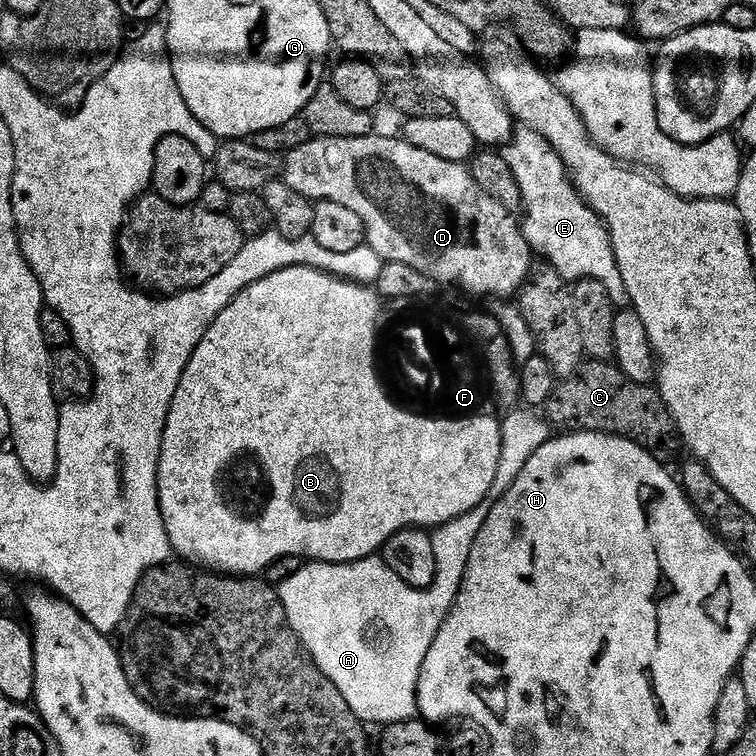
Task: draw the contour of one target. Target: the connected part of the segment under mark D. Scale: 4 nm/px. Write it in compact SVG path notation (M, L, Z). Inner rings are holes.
M379 134L362 138L318 138L310 144L293 147L289 152L292 153L284 160L282 183L290 186L290 190L298 190L298 194L302 194L307 200L338 202L338 206L346 206L346 210L358 214L358 218L362 218L364 223L367 247L372 248L374 254L381 256L387 263L410 266L410 270L418 270L418 274L422 274L425 281L432 283L433 280L436 284L453 284L454 287L461 288L462 291L469 292L472 296L497 296L495 299L500 302L515 297L523 289L529 277L533 275L534 253L521 232L521 225L517 218L515 220L512 217L515 215L509 209L503 208L497 200L490 198L490 194L486 194L486 190L482 190L482 186L476 182L471 171L465 165L434 158L434 154L426 154L424 150L418 150L416 146L403 138L395 140L392 136L379 136Z

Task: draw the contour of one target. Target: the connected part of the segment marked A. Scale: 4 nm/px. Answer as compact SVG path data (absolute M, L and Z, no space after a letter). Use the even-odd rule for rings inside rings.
M532 410L510 412L501 426L502 458L498 462L498 474L494 474L494 486L490 486L490 494L474 510L462 514L462 518L454 518L441 528L431 533L436 547L436 581L430 588L411 588L386 566L383 559L369 558L353 564L305 563L286 582L278 586L280 601L286 610L286 618L290 626L298 634L298 638L306 646L306 650L314 658L316 665L338 686L338 694L346 698L350 710L365 725L404 724L408 720L417 719L418 682L422 674L422 662L426 662L426 654L430 646L434 646L434 638L444 619L454 606L458 590L462 586L462 578L466 574L466 562L470 562L470 550L474 550L474 538L482 530L486 518L490 518L490 510L514 486L518 474L522 474L522 466L538 454L538 450L550 439L550 425L543 415Z

